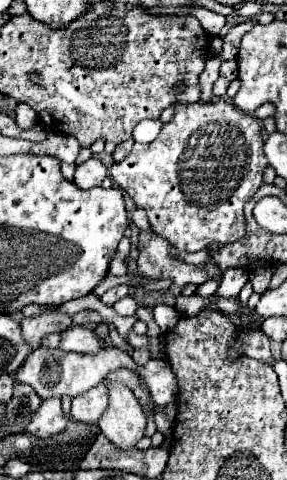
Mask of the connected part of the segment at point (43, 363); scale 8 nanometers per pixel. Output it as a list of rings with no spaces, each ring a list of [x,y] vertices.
[[[108,345],[104,351],[100,351],[98,355],[82,355],[82,353],[66,353],[60,349],[50,349],[50,347],[38,347],[28,359],[26,363],[18,369],[16,379],[20,383],[30,385],[36,395],[40,399],[48,399],[48,397],[76,397],[84,391],[88,391],[90,387],[98,385],[108,373],[126,367],[130,371],[138,371],[140,367],[132,361],[130,355],[126,355],[122,349],[116,349],[112,345]]]

